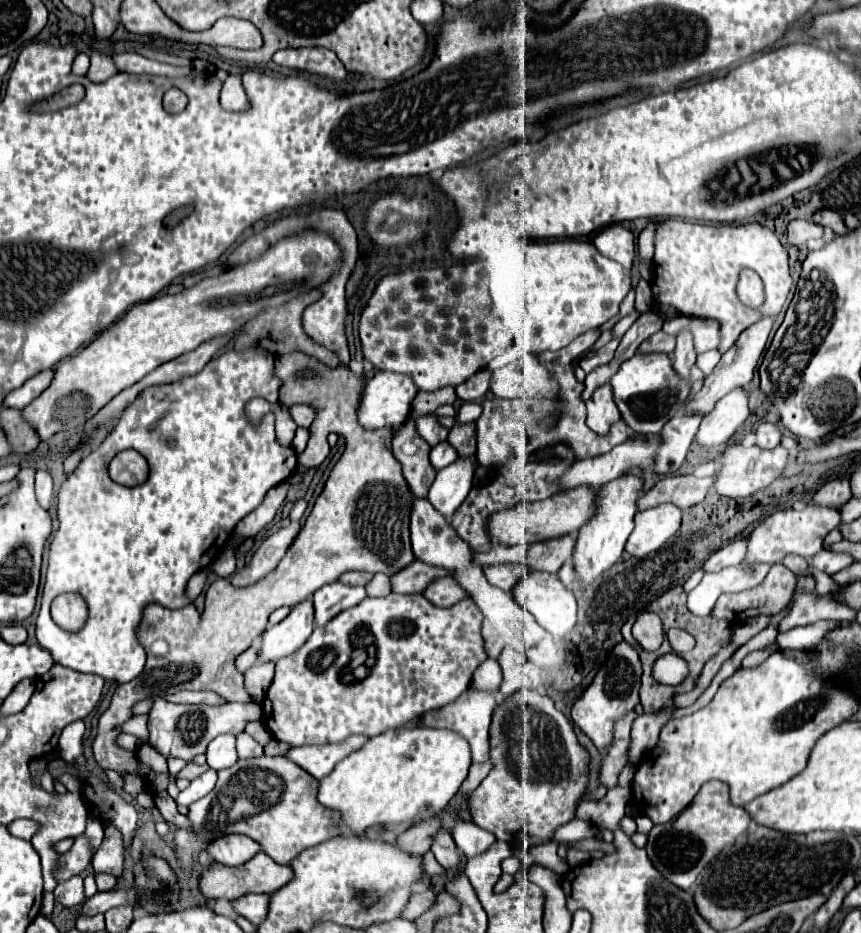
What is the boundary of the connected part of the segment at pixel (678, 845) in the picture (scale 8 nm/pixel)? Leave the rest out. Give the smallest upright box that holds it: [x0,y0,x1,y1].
[647,781,751,889]

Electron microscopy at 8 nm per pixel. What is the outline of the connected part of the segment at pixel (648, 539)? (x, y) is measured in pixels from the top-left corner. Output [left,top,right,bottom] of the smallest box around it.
[625,503,683,557]

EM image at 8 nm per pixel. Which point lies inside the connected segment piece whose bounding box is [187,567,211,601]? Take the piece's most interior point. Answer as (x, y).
(196, 583)

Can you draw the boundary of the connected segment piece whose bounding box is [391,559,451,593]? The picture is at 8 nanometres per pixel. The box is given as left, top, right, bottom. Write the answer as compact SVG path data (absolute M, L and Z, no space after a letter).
M417 559L411 565L407 565L407 569L391 577L391 587L393 587L393 593L423 593L427 585L431 585L431 581L437 581L449 575L451 575L449 569L427 565Z

